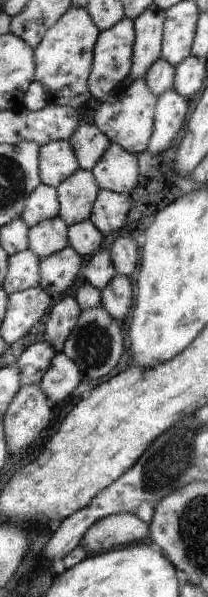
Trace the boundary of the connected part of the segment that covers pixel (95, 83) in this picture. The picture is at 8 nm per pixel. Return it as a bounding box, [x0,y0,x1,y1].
[89,18,136,103]

